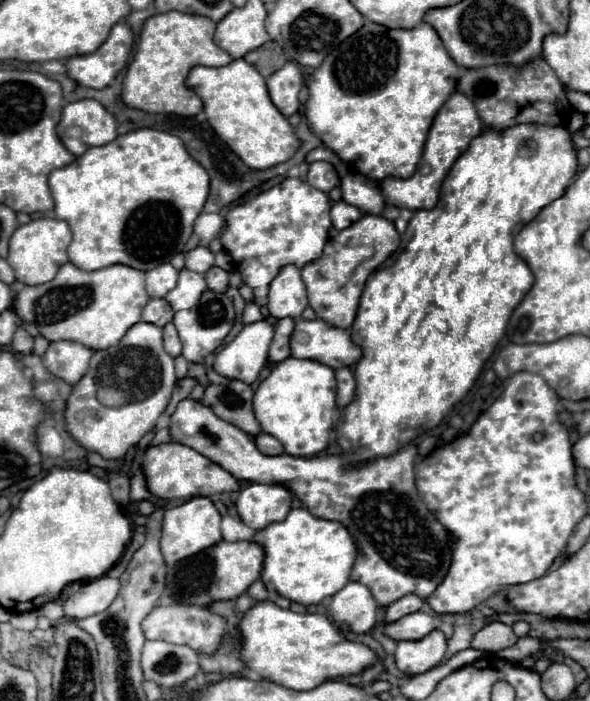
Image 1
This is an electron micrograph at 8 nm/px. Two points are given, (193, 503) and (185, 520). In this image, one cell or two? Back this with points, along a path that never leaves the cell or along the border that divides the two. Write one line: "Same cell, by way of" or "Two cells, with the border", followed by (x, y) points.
Same cell, by way of (190, 514)

